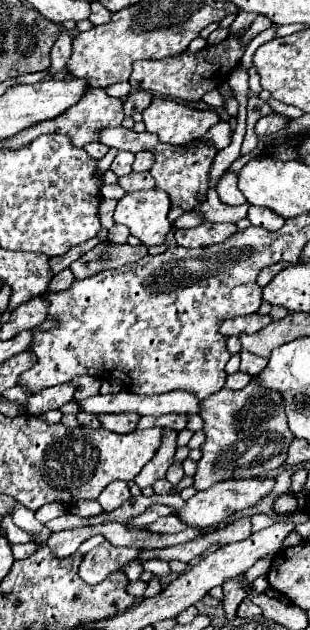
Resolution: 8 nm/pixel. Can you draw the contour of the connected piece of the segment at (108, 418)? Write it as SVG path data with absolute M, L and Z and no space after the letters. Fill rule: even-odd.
M122 413L122 415L100 415L102 427L114 433L132 433L138 425L138 413Z

